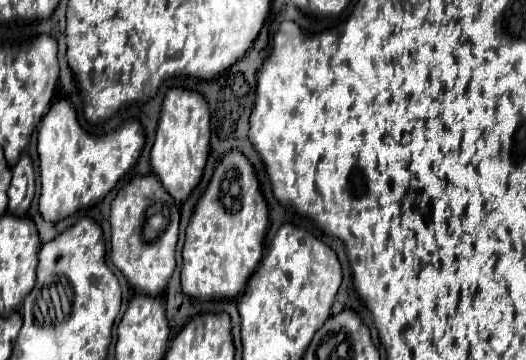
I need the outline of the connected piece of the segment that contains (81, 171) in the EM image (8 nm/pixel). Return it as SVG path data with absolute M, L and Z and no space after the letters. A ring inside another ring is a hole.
M66 98L52 102L38 130L40 154L40 214L48 222L58 222L80 208L98 204L116 182L138 162L144 146L144 130L136 120L122 122L116 130L94 136L88 134Z

